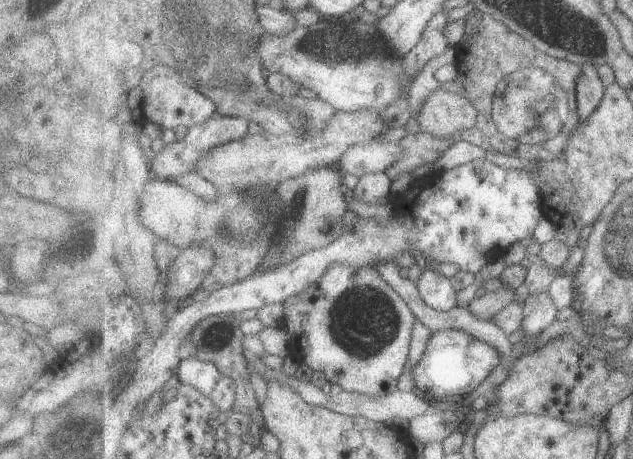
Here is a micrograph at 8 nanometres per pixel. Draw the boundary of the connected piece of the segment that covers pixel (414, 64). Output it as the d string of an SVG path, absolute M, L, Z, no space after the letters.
M428 27L421 43L408 54L404 62L405 68L410 73L418 71L424 65L427 65L429 61L445 54L445 50L449 48L449 40L447 40L447 36L443 31Z

